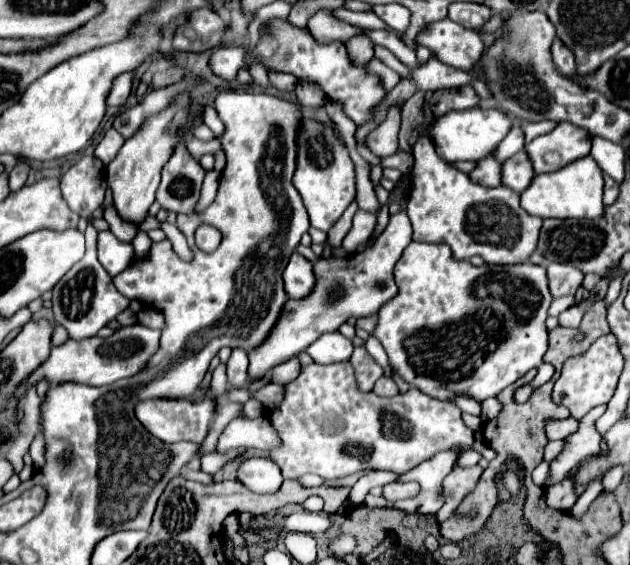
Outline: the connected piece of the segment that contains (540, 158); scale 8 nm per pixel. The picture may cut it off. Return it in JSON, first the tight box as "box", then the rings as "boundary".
{"box":[524,123,592,173],"boundary":[[[558,123],[554,131],[536,137],[524,149],[534,163],[534,171],[548,173],[586,157],[590,153],[590,147],[592,135],[586,129],[580,129],[572,123]]]}

